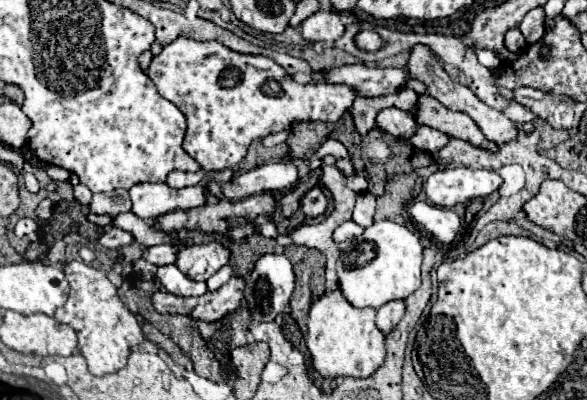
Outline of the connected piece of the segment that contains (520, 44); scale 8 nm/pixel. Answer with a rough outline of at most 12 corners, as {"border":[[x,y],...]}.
{"border":[[518,28],[504,36],[504,46],[510,52],[522,52],[526,40]]}

